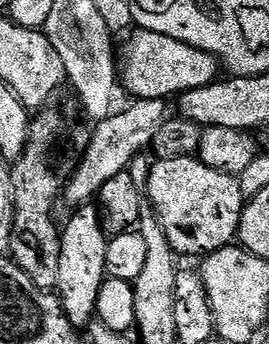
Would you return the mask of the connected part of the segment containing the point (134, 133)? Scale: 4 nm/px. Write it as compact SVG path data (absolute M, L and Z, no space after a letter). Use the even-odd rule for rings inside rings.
M135 99L132 104L129 110L114 112L95 123L86 154L81 158L75 174L65 188L63 199L66 204L68 202L71 206L84 206L91 203L106 182L114 178L114 175L127 171L143 153L141 150L146 150L151 145L161 122L167 119L169 105L162 99Z

